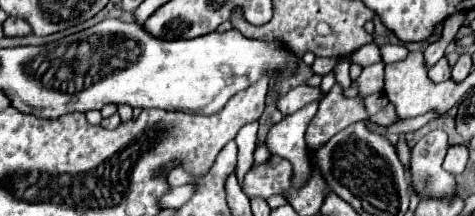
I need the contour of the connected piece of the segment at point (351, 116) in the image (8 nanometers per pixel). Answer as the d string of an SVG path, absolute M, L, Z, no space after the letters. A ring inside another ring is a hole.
M334 83L330 93L320 101L318 113L310 121L305 133L306 145L316 151L320 145L324 145L332 135L348 127L350 123L356 123L360 119L366 119L366 109L360 97L348 99L344 97L342 85Z

